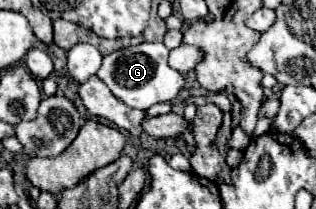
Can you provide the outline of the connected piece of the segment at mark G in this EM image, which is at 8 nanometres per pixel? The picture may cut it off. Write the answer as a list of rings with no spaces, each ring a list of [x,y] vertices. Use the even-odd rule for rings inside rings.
[[[141,42],[137,46],[119,48],[103,56],[103,64],[97,72],[97,78],[103,80],[107,88],[113,92],[113,96],[125,102],[127,106],[147,110],[153,104],[171,102],[185,84],[183,76],[167,64],[167,56],[169,56],[169,50],[165,48],[165,44]]]

